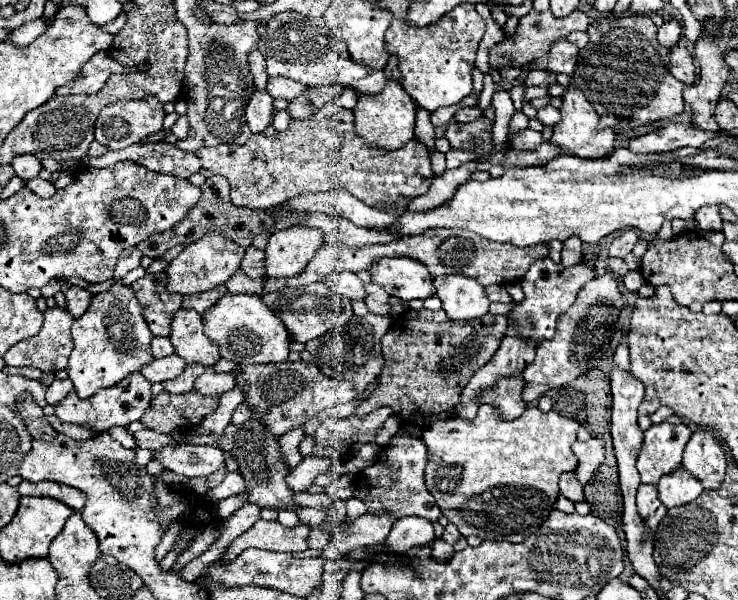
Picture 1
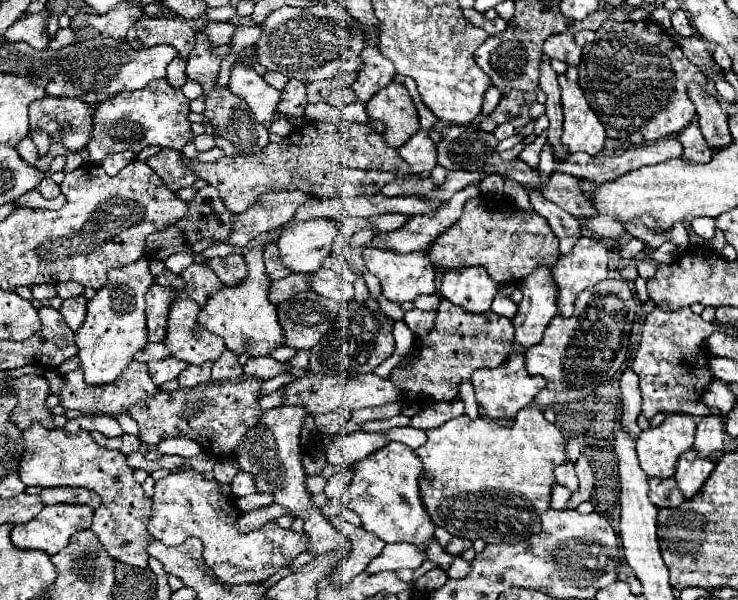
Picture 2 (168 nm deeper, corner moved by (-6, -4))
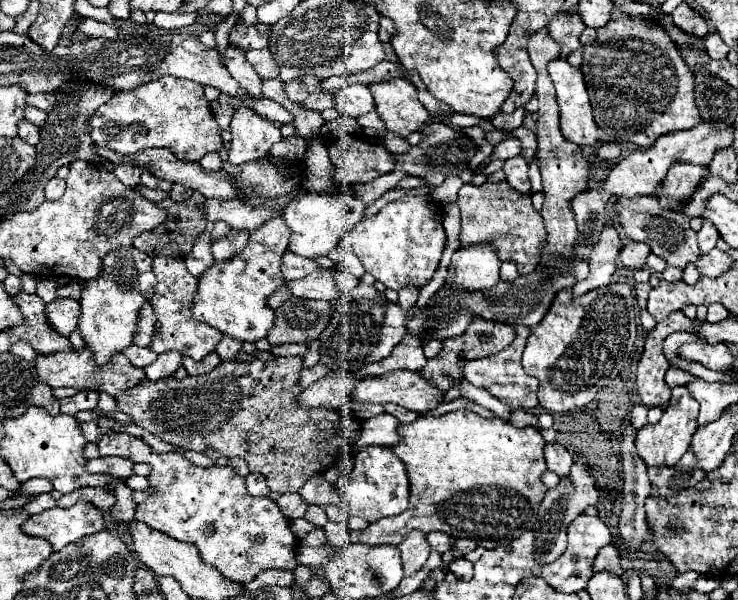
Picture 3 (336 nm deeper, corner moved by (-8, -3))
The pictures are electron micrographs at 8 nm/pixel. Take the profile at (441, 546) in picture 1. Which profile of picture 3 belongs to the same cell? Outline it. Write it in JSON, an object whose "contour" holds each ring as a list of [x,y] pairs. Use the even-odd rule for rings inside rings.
{"contour":[[[454,559],[454,561],[448,565],[448,569],[450,569],[458,579],[468,581],[468,579],[472,579],[474,565],[472,565],[470,561],[466,561],[466,559]]]}

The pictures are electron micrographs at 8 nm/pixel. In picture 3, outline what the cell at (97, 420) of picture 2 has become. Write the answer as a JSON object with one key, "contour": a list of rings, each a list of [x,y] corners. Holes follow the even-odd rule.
{"contour":[[[108,433],[98,443],[101,457],[126,457],[132,459],[132,463],[148,463],[150,475],[148,475],[148,499],[136,507],[136,519],[146,523],[148,527],[162,531],[170,535],[172,539],[192,543],[202,555],[202,561],[218,569],[220,575],[224,575],[230,581],[246,583],[252,581],[258,573],[266,569],[296,569],[296,537],[290,531],[290,521],[282,515],[280,507],[270,497],[252,497],[248,495],[244,487],[244,477],[240,477],[230,467],[198,467],[192,461],[188,461],[180,453],[156,453],[146,441],[140,437],[132,437],[126,433]]]}

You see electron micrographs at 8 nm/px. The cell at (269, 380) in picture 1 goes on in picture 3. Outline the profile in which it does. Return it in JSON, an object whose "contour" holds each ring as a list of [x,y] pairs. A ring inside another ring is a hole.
{"contour":[[[392,371],[382,377],[364,377],[354,389],[354,397],[364,403],[396,403],[418,415],[436,409],[446,391],[428,383],[414,371]]]}

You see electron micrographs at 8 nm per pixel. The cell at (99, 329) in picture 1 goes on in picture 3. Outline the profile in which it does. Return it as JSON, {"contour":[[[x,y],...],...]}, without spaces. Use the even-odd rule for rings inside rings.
{"contour":[[[118,247],[102,259],[100,275],[86,281],[80,297],[82,315],[78,327],[86,345],[92,349],[98,365],[106,365],[114,353],[132,345],[132,335],[138,323],[138,309],[144,303],[144,293],[152,295],[156,277],[152,273],[152,259],[136,247]]]}

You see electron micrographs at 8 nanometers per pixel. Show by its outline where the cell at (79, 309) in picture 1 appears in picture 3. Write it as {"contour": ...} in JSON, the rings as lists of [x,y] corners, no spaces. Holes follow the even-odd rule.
{"contour":[[[58,297],[52,303],[46,303],[44,313],[46,313],[50,327],[54,327],[56,333],[68,337],[78,325],[80,303],[74,301],[74,299],[60,299]]]}

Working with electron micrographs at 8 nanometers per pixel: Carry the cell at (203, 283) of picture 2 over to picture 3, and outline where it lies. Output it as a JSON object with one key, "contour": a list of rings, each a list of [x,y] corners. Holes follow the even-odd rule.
{"contour":[[[204,231],[202,235],[198,235],[198,239],[196,239],[196,243],[194,243],[194,247],[192,247],[192,251],[184,257],[184,261],[186,261],[186,267],[188,267],[188,271],[192,273],[192,275],[200,275],[200,273],[204,273],[210,265],[212,265],[212,251],[210,251],[210,245],[212,245],[212,237],[210,237],[210,233],[208,231]]]}

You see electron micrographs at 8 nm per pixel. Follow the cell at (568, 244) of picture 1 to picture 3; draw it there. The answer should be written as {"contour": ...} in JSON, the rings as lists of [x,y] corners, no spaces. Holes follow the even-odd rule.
{"contour":[[[516,155],[514,159],[504,161],[502,171],[506,173],[506,181],[520,191],[522,195],[532,195],[530,193],[530,181],[528,181],[528,163],[522,155]]]}

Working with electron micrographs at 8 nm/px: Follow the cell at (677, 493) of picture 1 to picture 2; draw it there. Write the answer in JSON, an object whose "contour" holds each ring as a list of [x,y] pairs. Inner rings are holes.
{"contour":[[[688,450],[678,458],[674,478],[678,480],[678,488],[686,500],[698,494],[698,488],[702,488],[702,484],[710,478],[712,470],[714,470],[714,460],[698,456],[694,450]]]}

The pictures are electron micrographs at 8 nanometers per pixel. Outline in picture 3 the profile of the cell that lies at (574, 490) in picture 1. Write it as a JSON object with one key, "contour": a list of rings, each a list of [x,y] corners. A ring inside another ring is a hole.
{"contour":[[[558,441],[546,443],[544,447],[544,459],[550,471],[554,471],[556,475],[568,475],[570,467],[572,467],[572,455],[566,451],[564,445],[560,445]]]}

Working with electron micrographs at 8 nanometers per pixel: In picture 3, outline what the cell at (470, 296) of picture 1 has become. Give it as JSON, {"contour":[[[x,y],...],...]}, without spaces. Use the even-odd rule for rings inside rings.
{"contour":[[[492,245],[460,247],[452,255],[446,283],[462,285],[470,291],[490,289],[500,281],[500,259]]]}

